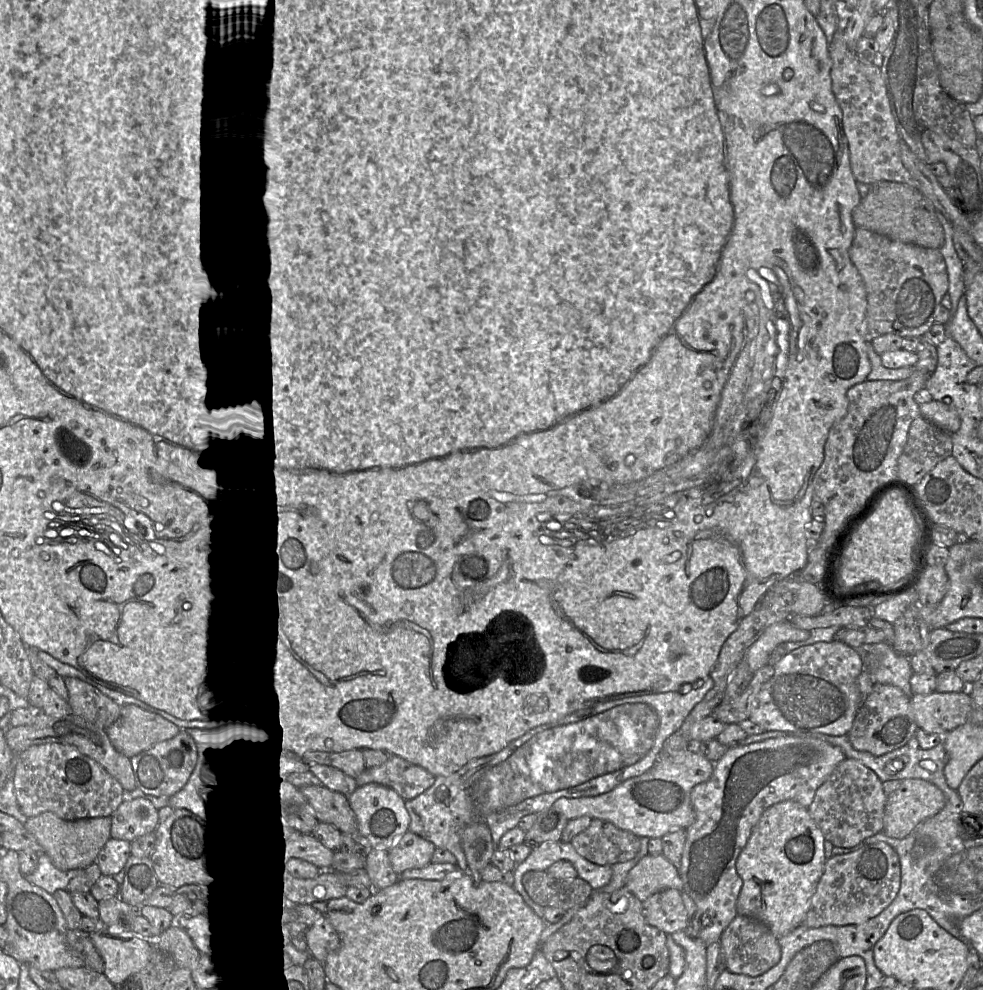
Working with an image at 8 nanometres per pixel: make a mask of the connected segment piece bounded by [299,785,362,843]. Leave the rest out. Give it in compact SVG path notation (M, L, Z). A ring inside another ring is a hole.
M322 785L304 788L299 794L319 823L330 824L341 833L353 836L356 843L362 840L355 814L345 795L331 791Z

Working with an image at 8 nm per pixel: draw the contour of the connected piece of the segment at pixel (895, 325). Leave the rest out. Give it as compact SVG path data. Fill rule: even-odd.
M855 228L848 252L866 291L866 315L860 326L863 339L871 342L884 334L920 339L935 323L937 310L948 291L946 265L939 250L905 244L862 228Z

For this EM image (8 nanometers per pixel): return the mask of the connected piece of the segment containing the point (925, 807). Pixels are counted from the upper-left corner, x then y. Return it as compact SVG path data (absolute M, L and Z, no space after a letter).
M905 779L887 797L882 832L895 839L907 837L920 823L945 806L944 793L922 779Z

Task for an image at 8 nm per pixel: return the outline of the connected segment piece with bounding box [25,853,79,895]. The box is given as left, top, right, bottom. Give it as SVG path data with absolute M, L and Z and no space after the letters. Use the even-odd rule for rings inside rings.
M40 853L37 868L25 878L32 885L53 895L57 890L66 890L70 880L78 873L78 869L68 871L57 869L46 854Z

